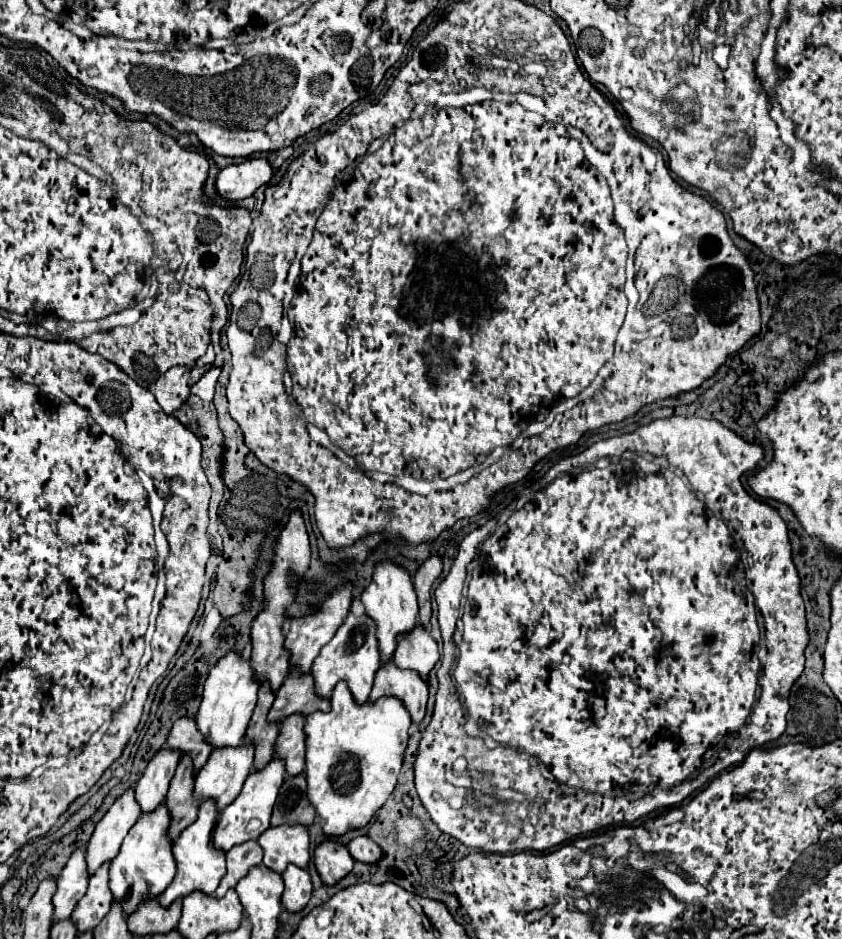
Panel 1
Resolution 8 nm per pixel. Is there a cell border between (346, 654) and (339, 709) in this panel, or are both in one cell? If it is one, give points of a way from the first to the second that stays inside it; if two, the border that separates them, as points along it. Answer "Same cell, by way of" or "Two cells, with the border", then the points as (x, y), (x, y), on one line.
Two cells, with the border (329, 698), (332, 696), (334, 687), (339, 682), (346, 682), (354, 701), (359, 706), (365, 705), (368, 702)

